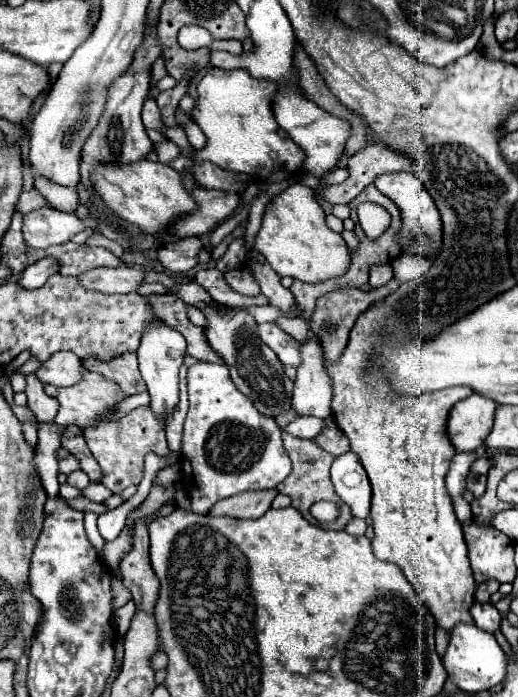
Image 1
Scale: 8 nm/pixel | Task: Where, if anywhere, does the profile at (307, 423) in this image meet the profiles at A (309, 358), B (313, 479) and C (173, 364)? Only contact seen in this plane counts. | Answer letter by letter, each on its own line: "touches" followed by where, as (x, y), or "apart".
A: touches (311, 416)
B: touches (298, 436)
C: apart

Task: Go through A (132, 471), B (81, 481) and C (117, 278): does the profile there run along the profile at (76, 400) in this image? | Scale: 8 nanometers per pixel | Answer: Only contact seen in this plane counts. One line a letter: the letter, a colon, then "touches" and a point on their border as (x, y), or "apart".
A: touches (90, 427)
B: apart
C: apart

